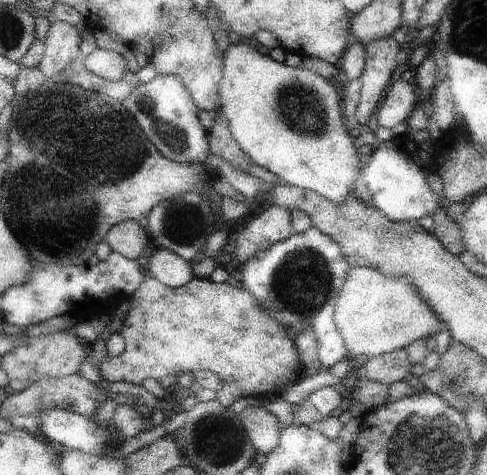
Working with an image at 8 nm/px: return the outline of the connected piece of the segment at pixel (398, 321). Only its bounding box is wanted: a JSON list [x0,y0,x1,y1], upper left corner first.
[335,266,445,359]

